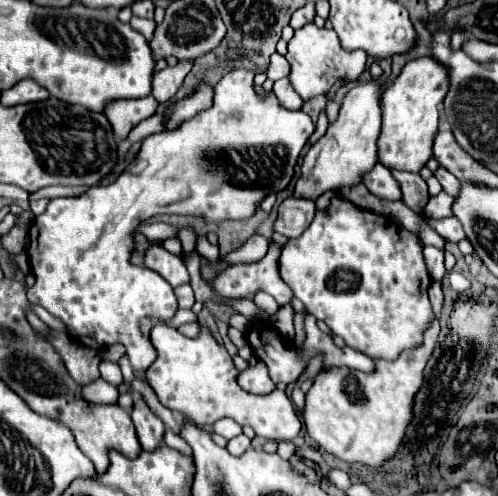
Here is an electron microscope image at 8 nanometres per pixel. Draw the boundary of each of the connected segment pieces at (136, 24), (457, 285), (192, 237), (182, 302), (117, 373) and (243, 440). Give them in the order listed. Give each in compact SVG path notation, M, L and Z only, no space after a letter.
M133 16L130 20L130 24L134 29L142 33L148 43L150 43L156 28L156 23L154 20Z
M452 271L452 273L448 275L448 279L450 279L450 287L452 287L454 291L464 291L464 289L468 289L468 287L470 287L470 281L468 281L462 273Z
M184 227L184 229L179 232L178 237L182 244L182 259L184 259L184 255L190 253L195 248L196 235L191 227Z
M180 285L180 287L176 287L174 289L174 295L176 295L176 299L178 299L178 305L180 305L180 309L190 309L192 305L194 305L194 293L192 293L192 287L188 285Z
M102 361L100 363L100 375L104 381L108 381L110 385L120 385L122 383L122 371L120 371L120 365L116 363L108 363L108 361Z
M244 434L239 435L238 437L235 437L231 439L227 443L227 450L230 454L233 456L241 456L246 449L250 446L251 440Z

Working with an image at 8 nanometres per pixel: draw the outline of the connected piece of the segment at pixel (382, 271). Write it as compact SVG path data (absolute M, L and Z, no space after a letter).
M332 199L328 209L318 211L308 231L304 231L300 239L290 239L288 245L282 247L278 265L280 277L304 303L306 311L324 321L338 337L346 341L348 347L354 347L368 357L396 359L400 351L420 345L422 331L434 317L428 301L430 275L424 267L418 237L390 223L384 215L358 209L348 201Z

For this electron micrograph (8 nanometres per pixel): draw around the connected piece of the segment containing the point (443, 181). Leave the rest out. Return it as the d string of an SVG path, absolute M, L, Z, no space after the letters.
M438 167L436 171L434 171L434 177L440 181L440 185L442 185L442 189L448 193L448 195L456 195L456 191L458 191L458 187L460 187L460 183L458 183L458 179L450 173L450 171L446 171L444 167Z

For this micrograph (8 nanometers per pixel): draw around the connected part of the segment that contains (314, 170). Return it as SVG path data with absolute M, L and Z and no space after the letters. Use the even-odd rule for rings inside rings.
M376 81L354 87L342 101L338 119L328 125L326 133L308 149L302 175L296 181L294 197L306 197L316 201L324 191L334 191L340 187L356 187L376 165L376 139L380 133L380 87Z

